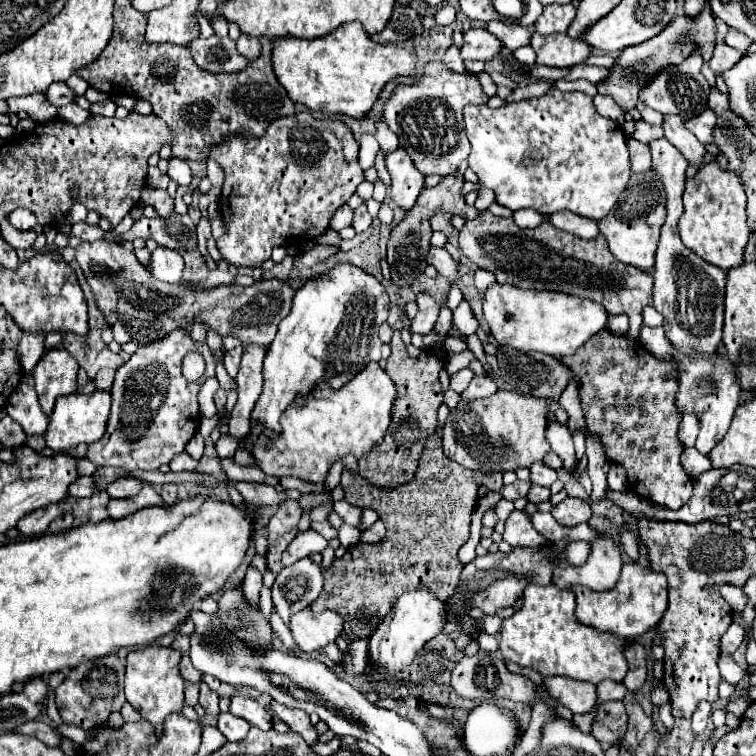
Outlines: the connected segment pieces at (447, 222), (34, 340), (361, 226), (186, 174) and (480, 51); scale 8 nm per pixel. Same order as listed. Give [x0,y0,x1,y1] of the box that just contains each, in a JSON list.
[[431,213,453,237],[17,333,45,373],[351,205,371,233],[167,157,191,185],[461,29,501,61]]

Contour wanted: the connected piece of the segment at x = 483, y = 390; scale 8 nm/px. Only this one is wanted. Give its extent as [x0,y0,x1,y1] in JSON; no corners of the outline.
[461,375,497,399]

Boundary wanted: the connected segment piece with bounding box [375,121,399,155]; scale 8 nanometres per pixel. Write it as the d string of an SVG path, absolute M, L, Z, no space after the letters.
M383 121L377 123L377 133L375 133L375 137L377 137L377 141L379 141L379 147L381 147L383 155L385 155L385 153L391 153L393 149L399 147L397 135L389 133L389 127L387 127Z

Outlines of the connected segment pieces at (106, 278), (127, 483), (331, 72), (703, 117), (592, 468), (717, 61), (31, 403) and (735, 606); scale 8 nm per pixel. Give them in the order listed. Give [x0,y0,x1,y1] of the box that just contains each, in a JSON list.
[[75,241,295,347],[107,477,143,499],[273,23,415,119],[685,109,715,143],[587,433,611,501],[709,17,742,75],[7,383,49,437],[721,585,747,613]]

